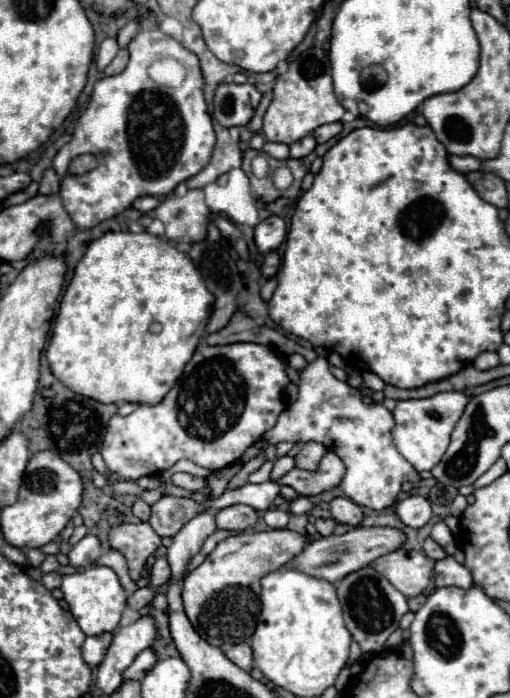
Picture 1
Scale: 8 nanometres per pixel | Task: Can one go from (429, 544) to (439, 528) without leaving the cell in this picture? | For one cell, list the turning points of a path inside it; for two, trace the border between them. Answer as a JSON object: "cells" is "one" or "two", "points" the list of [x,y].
{"cells":"two","points":[[430,536],[440,547],[444,548],[444,551],[448,552],[449,556]]}

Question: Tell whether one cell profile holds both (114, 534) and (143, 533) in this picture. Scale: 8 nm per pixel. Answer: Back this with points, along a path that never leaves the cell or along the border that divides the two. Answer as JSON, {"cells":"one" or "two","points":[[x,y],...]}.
{"cells":"one","points":[[141,544]]}

